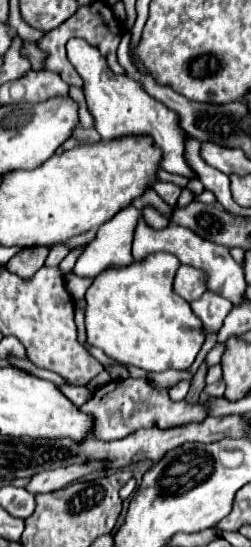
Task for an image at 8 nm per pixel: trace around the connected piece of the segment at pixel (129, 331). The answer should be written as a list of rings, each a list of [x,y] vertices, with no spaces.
[[[160,252],[130,266],[98,274],[84,296],[88,344],[102,348],[122,364],[132,364],[148,372],[190,368],[204,344],[204,334],[190,304],[172,288],[178,266],[180,260],[176,256]]]

